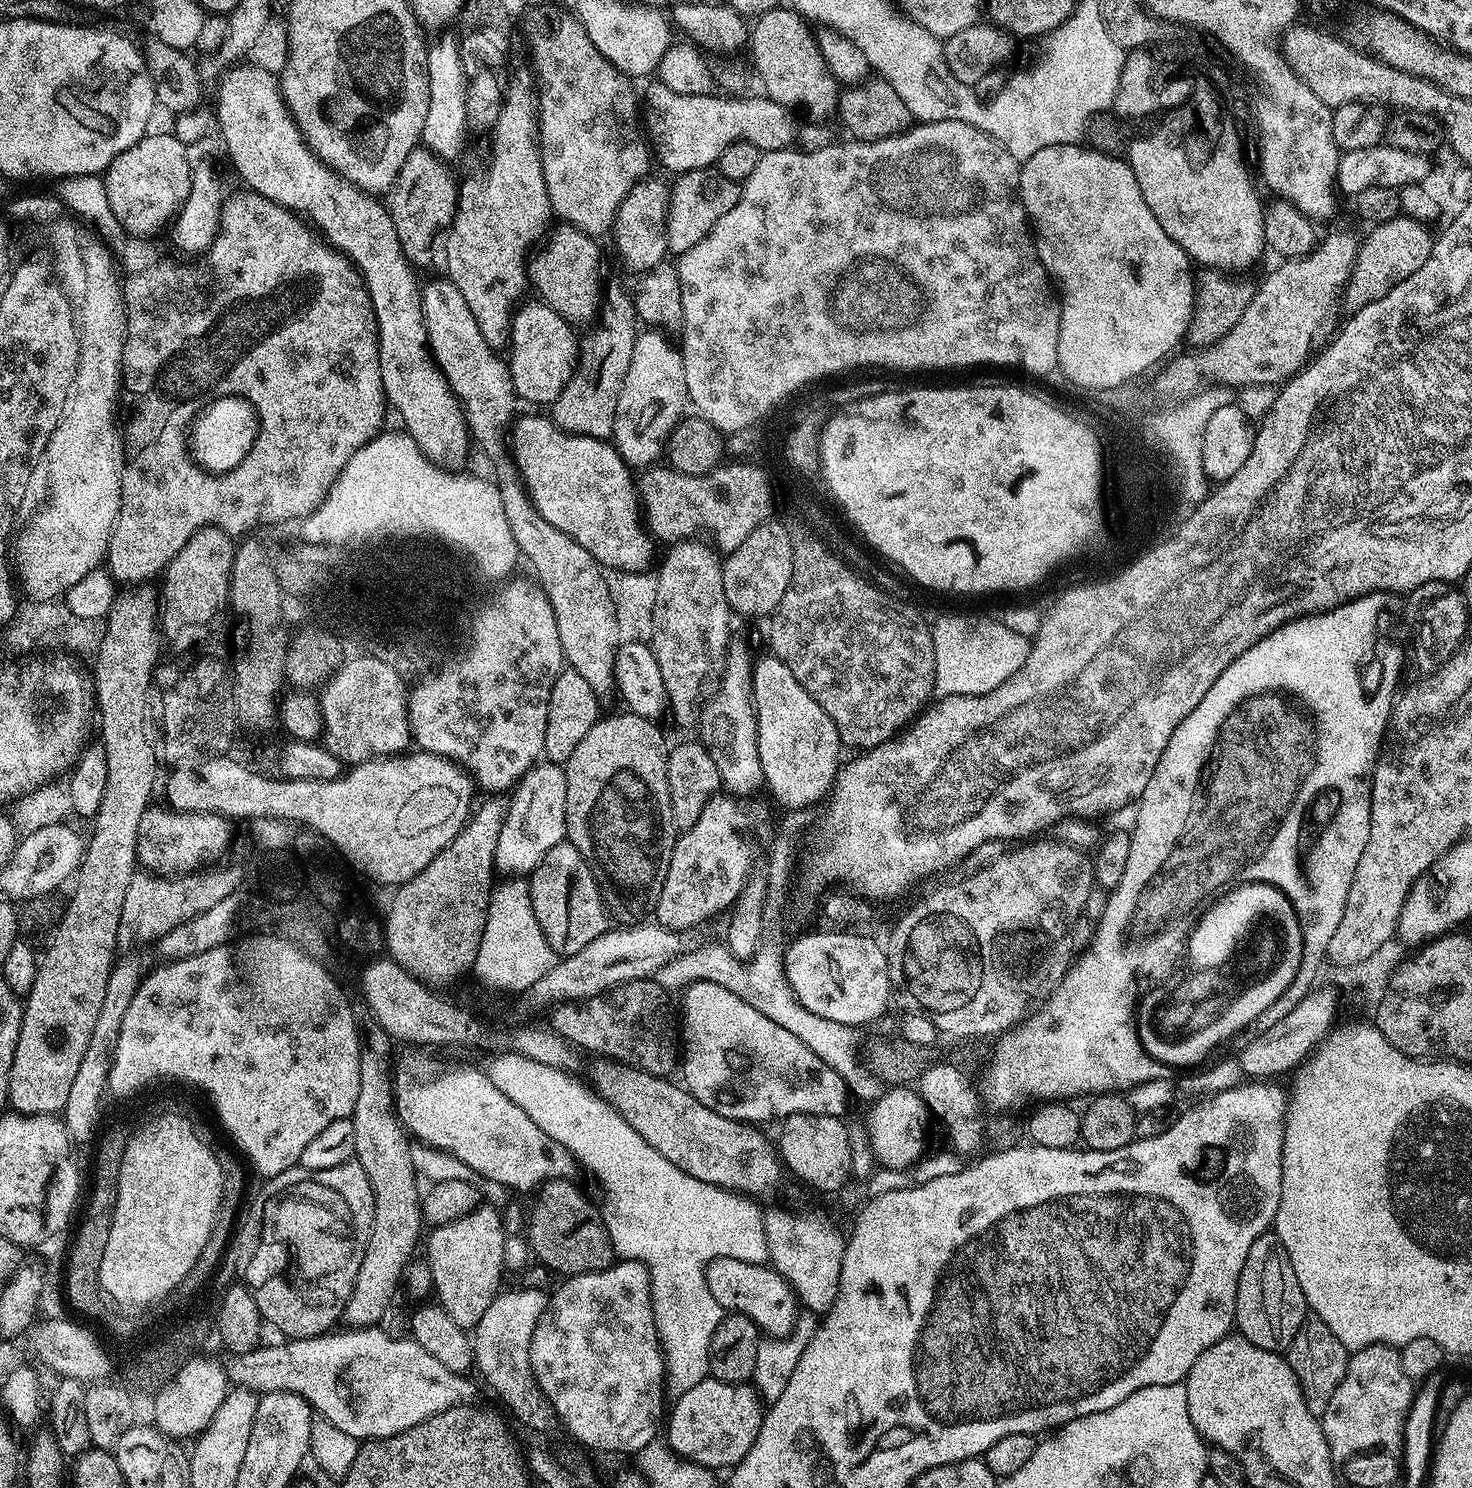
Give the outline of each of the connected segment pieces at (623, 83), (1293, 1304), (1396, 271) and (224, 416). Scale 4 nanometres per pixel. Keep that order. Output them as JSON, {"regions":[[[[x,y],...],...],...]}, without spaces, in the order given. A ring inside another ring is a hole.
{"regions":[[[[555,3],[540,4],[532,8],[524,16],[524,40],[532,51],[532,68],[536,71],[536,84],[540,87],[540,102],[538,98],[538,147],[540,149],[540,166],[546,184],[546,194],[550,200],[550,206],[557,217],[560,216],[565,225],[575,228],[585,235],[600,238],[607,233],[616,221],[616,211],[622,206],[622,202],[633,187],[640,184],[649,175],[648,156],[650,160],[650,144],[642,135],[642,124],[638,119],[638,92],[632,89],[633,81],[625,76],[623,72],[616,69],[609,60],[590,42],[590,34],[580,25],[573,13],[567,8],[558,8]]],[[[1275,1231],[1263,1232],[1254,1238],[1250,1254],[1238,1278],[1238,1294],[1234,1298],[1234,1324],[1239,1335],[1245,1336],[1262,1350],[1283,1353],[1294,1342],[1294,1334],[1306,1323],[1310,1309],[1298,1286],[1298,1274],[1290,1266],[1290,1254],[1277,1238]]],[[[1399,214],[1392,220],[1377,223],[1376,229],[1363,241],[1359,241],[1356,249],[1356,261],[1352,263],[1352,272],[1342,288],[1342,298],[1349,304],[1349,309],[1361,308],[1364,304],[1378,302],[1398,282],[1410,278],[1422,262],[1432,252],[1433,237],[1428,237],[1429,229],[1417,220]]],[[[223,396],[201,409],[192,422],[189,433],[190,454],[205,471],[219,474],[229,472],[250,452],[257,440],[259,420],[248,400],[240,396]]]]}

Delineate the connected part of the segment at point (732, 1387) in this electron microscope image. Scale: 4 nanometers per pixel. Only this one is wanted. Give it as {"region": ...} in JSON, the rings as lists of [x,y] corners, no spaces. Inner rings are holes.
{"region":[[[706,1379],[698,1386],[675,1397],[666,1418],[666,1442],[685,1460],[713,1470],[731,1469],[754,1446],[766,1415],[762,1397],[751,1383],[727,1384],[721,1380]]]}

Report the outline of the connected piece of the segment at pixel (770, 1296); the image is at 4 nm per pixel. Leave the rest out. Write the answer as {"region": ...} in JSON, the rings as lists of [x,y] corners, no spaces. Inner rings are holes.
{"region":[[[719,1256],[704,1267],[704,1277],[714,1302],[718,1302],[728,1312],[741,1312],[743,1316],[749,1316],[761,1333],[788,1335],[795,1327],[798,1319],[796,1293],[792,1285],[777,1274],[775,1268]]]}

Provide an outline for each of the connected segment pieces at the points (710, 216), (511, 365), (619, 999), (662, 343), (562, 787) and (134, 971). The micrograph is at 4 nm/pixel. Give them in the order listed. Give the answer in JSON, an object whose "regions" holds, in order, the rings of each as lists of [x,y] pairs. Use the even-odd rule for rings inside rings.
{"regions":[[[[699,168],[679,173],[670,184],[668,194],[668,213],[666,214],[666,242],[669,253],[679,254],[690,250],[690,246],[698,246],[706,234],[722,218],[722,214],[738,203],[741,185],[735,180],[722,178],[722,174],[712,168]]],[[[525,303],[513,315],[510,333],[512,360],[507,361],[507,366],[513,390],[521,401],[524,399],[532,404],[550,406],[556,401],[558,394],[562,394],[566,382],[570,382],[572,371],[576,368],[578,336],[572,333],[575,332],[573,325],[554,314],[554,310],[550,310],[547,304],[535,303]]],[[[647,978],[628,980],[624,984],[616,984],[598,996],[587,996],[585,1000],[555,1005],[556,1017],[550,1020],[550,1024],[561,1038],[577,1049],[585,1048],[588,1052],[597,1052],[597,1057],[627,1064],[628,1067],[637,1068],[646,1074],[668,1078],[673,1075],[671,1072],[675,1068],[677,1071],[678,1068],[678,1020],[677,1017],[676,1020],[672,1017],[672,1004],[668,998],[670,992],[658,982]]],[[[644,330],[637,335],[634,342],[634,354],[630,354],[630,370],[626,370],[626,378],[622,382],[622,390],[618,394],[618,410],[614,414],[614,430],[610,437],[622,459],[633,469],[644,470],[655,465],[656,460],[665,455],[670,434],[685,415],[689,403],[686,390],[686,374],[684,373],[684,357],[668,345],[668,339],[661,331]]],[[[537,762],[520,779],[511,793],[510,803],[501,824],[499,851],[520,856],[520,868],[531,874],[546,858],[546,850],[565,843],[566,774],[559,764]],[[512,796],[512,798],[511,798]]],[[[124,960],[113,967],[106,982],[106,999],[102,1002],[102,1011],[98,1013],[98,1022],[94,1022],[94,1034],[90,1034],[90,1043],[86,1045],[86,1054],[82,1054],[82,1063],[78,1065],[78,1074],[70,1085],[70,1095],[66,1097],[66,1106],[62,1113],[68,1139],[73,1142],[86,1139],[100,1120],[100,1095],[105,1095],[108,1087],[108,1075],[118,1046],[118,1034],[122,1030],[122,1018],[126,1018],[126,1010],[141,981],[139,966],[132,960]]]]}

